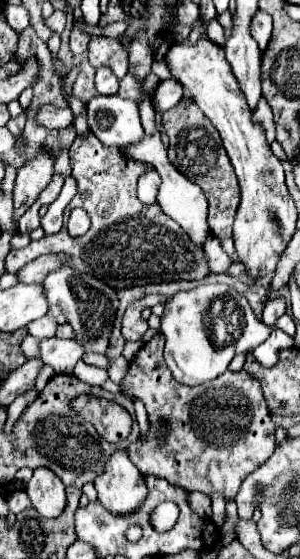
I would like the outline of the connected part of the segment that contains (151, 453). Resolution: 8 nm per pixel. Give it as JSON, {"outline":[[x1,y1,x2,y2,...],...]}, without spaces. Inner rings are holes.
{"outline":[[164,337,150,339,132,359,130,369,124,377,122,391,128,397,136,397,146,405,148,417,150,417,150,433,144,443,134,441,130,445,128,457,130,461,140,469,140,473,162,477,186,491,200,491,208,497,214,493,222,493,224,499,234,499,244,477,258,469,276,449,274,445,274,423,270,419,266,401,262,397,260,381,250,377,246,371,226,371,222,377,216,377,214,381,208,381,204,385,188,387,178,381,174,381,172,373,166,369,164,357,162,357,162,345],[162,421,166,421,168,431,162,433]]}

